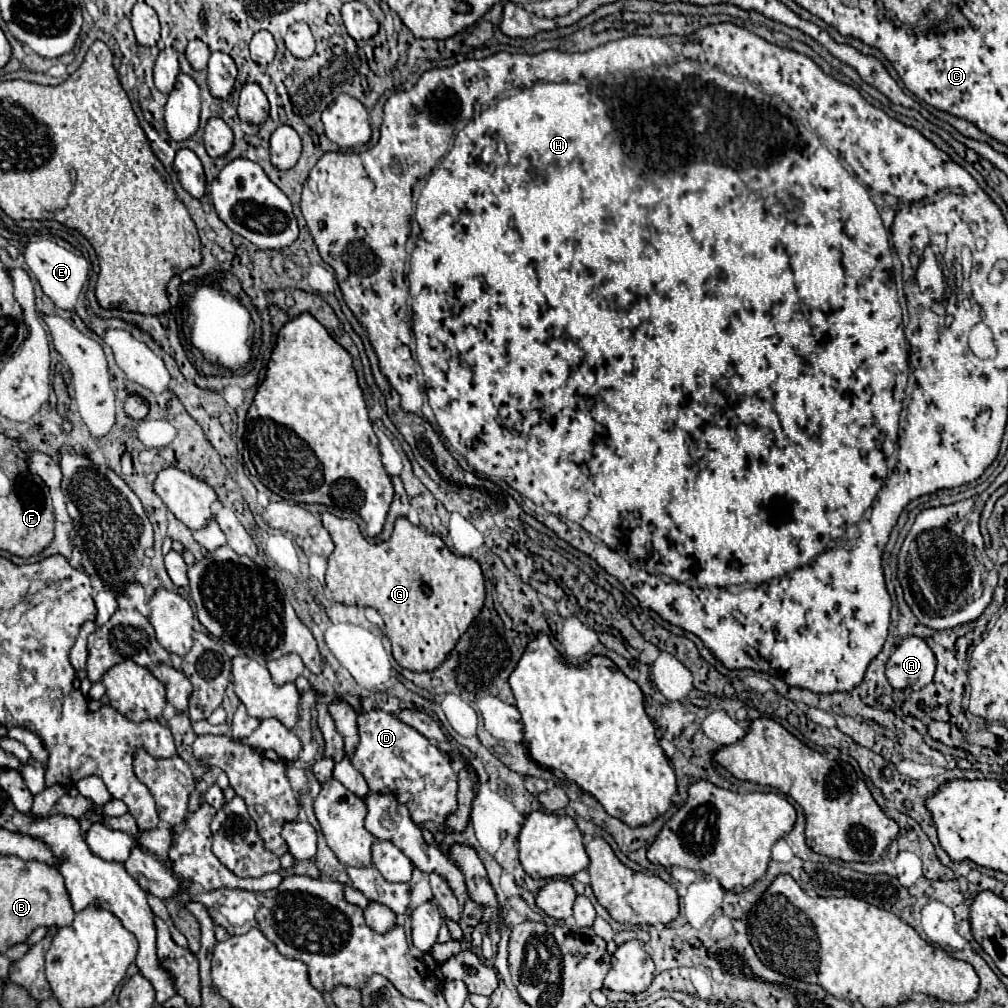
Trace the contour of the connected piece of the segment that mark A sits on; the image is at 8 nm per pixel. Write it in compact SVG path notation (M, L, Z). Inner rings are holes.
M909 636L885 664L885 676L895 690L919 690L933 680L935 656L923 638Z

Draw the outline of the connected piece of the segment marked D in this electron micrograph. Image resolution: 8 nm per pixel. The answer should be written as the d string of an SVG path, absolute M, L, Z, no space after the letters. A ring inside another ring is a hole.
M359 712L357 722L361 742L353 754L353 766L363 774L369 788L395 792L401 802L407 802L411 818L419 826L425 822L443 824L457 810L457 776L443 752L393 714Z

